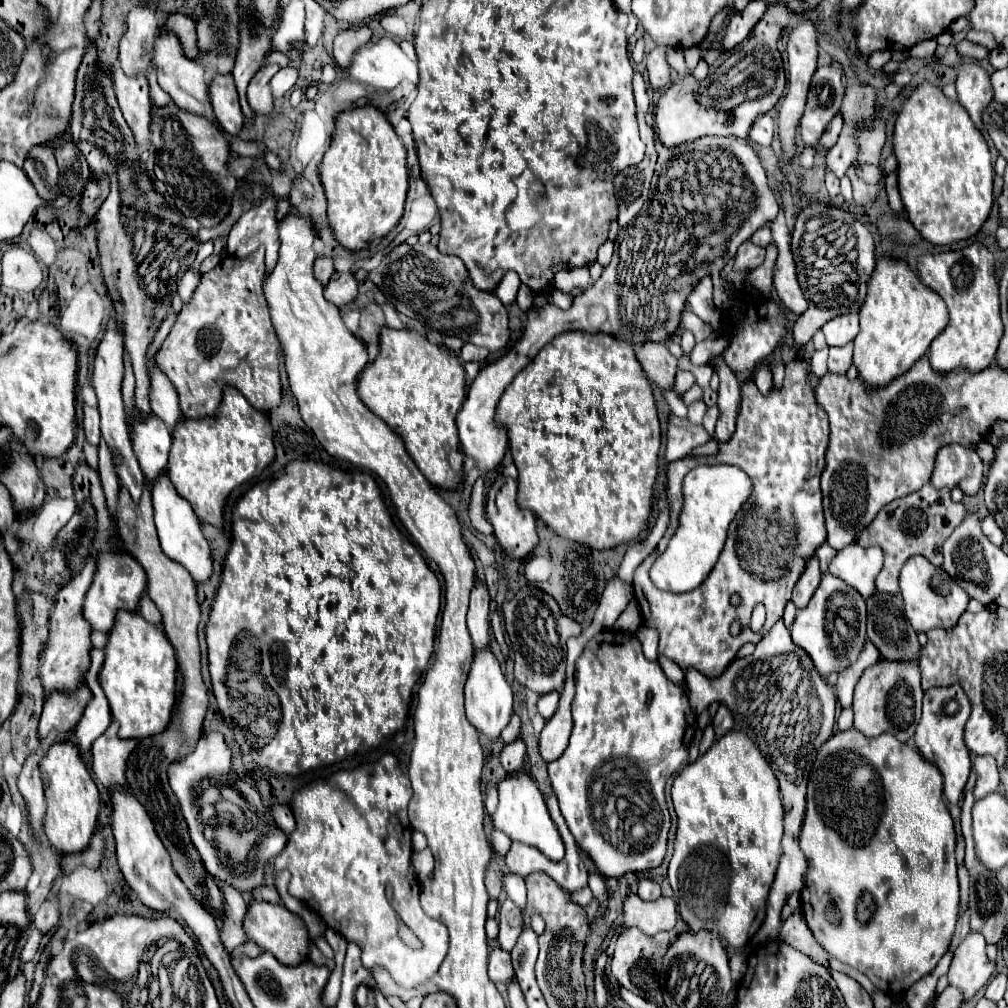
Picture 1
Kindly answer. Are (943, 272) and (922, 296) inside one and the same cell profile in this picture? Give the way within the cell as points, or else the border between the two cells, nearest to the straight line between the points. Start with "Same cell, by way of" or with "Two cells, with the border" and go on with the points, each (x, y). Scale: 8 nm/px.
Two cells, with the border (917, 271), (921, 282), (931, 290), (934, 290), (945, 301), (950, 316), (947, 327), (931, 342), (927, 355)

